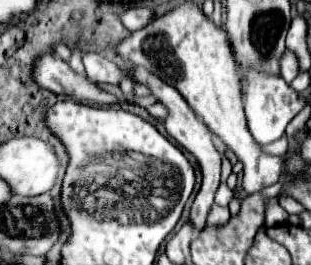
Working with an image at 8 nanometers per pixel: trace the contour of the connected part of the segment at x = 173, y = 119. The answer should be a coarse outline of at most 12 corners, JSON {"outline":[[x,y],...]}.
{"outline":[[155,75],[151,93],[169,109],[167,133],[199,163],[191,205],[195,231],[207,225],[221,175],[213,135],[177,89]]}

